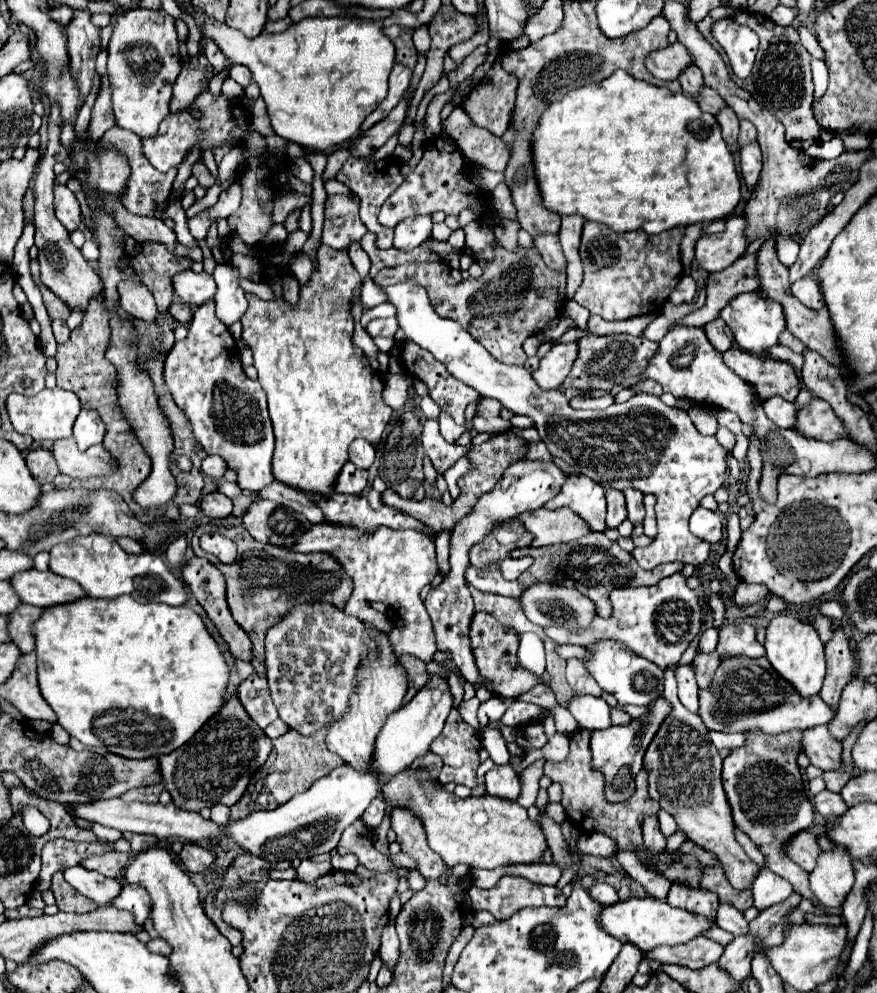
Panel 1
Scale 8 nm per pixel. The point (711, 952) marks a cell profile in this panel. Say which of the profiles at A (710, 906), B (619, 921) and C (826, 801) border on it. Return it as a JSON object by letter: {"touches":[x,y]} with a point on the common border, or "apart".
{"A":"apart","B":{"touches":[674,944]},"C":"apart"}

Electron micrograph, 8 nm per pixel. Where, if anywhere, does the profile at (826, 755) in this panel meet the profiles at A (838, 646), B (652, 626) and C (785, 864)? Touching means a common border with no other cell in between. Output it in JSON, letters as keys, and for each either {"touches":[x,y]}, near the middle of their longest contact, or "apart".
{"A":"apart","B":"apart","C":{"touches":[802,741]}}

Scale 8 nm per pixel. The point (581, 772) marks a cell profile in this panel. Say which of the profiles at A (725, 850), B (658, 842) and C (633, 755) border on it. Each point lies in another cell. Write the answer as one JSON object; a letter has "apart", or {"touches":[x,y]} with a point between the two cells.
{"A":{"touches":[648,789]},"B":{"touches":[642,831]},"C":{"touches":[604,775]}}

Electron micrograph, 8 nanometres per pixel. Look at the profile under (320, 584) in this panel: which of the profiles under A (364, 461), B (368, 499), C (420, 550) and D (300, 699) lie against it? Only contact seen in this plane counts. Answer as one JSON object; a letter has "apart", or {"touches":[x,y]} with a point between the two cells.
{"A":"apart","B":"apart","C":{"touches":[336,558]},"D":{"touches":[288,614]}}

